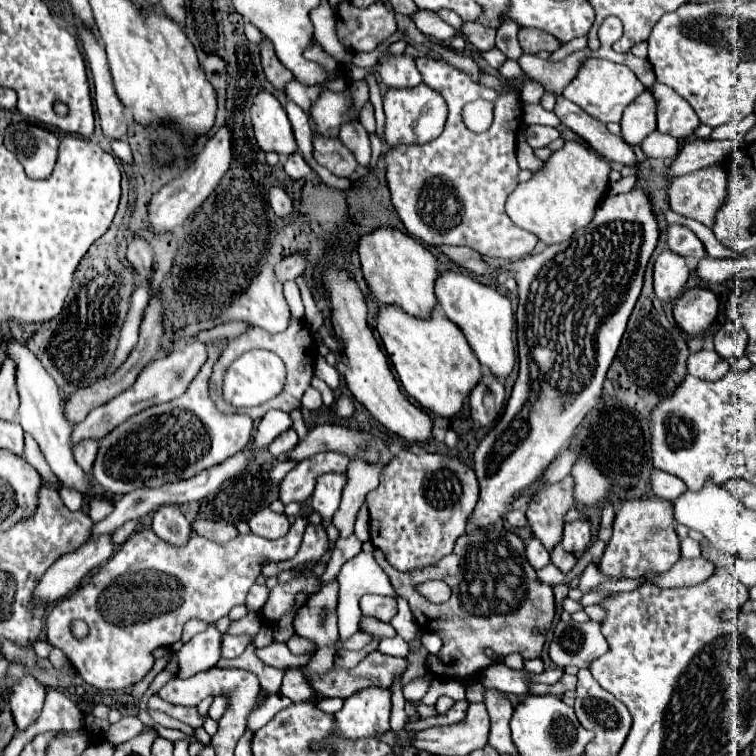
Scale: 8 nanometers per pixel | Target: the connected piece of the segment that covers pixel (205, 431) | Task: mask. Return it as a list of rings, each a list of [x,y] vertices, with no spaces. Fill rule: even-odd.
[[[210,343],[208,359],[202,371],[182,397],[154,405],[130,417],[130,421],[124,421],[100,441],[92,475],[108,493],[126,495],[142,487],[160,487],[190,479],[200,471],[226,461],[234,453],[240,453],[248,445],[254,421],[240,413],[220,413],[208,395],[212,365],[218,361],[218,357],[218,345]]]

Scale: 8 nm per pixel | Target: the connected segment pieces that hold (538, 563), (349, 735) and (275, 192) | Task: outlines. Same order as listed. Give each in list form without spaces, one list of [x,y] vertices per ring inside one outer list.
[[[536,537],[528,541],[526,555],[528,555],[528,561],[530,561],[530,565],[534,569],[542,569],[542,567],[546,567],[550,563],[550,553],[546,551],[546,547]]]
[[[366,687],[350,695],[344,707],[336,713],[336,733],[344,739],[376,737],[390,729],[390,701],[392,693],[384,687]]]
[[[270,187],[268,189],[268,205],[274,209],[278,217],[290,217],[292,215],[292,199],[282,187]]]

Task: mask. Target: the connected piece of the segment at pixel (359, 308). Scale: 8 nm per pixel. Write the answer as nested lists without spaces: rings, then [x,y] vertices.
[[[328,267],[324,271],[322,281],[326,285],[326,291],[332,303],[334,333],[344,343],[344,357],[342,357],[346,365],[344,379],[354,399],[360,401],[376,421],[380,421],[388,431],[400,435],[402,439],[416,441],[416,443],[434,443],[430,415],[424,409],[412,405],[406,399],[406,395],[400,391],[384,353],[380,351],[376,339],[372,337],[370,327],[366,325],[366,303],[358,283],[352,279],[348,271],[338,267]]]

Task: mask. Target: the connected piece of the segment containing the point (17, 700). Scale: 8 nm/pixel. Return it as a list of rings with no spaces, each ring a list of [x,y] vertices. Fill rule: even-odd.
[[[22,677],[22,681],[12,685],[10,705],[14,721],[20,731],[38,719],[44,705],[44,695],[46,687],[34,677]]]

